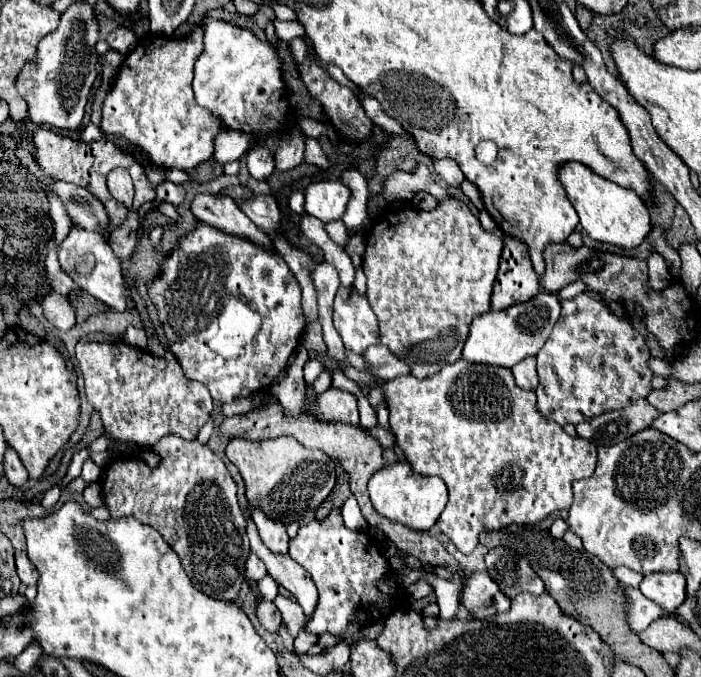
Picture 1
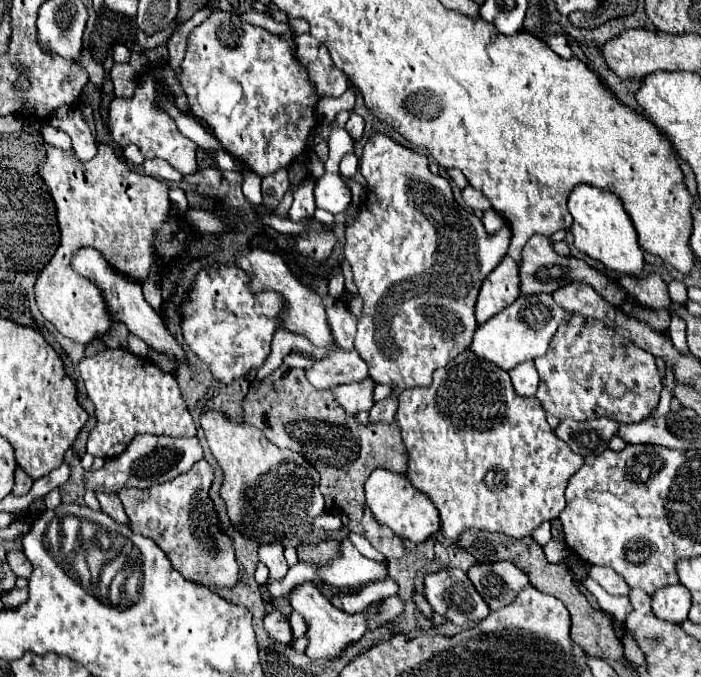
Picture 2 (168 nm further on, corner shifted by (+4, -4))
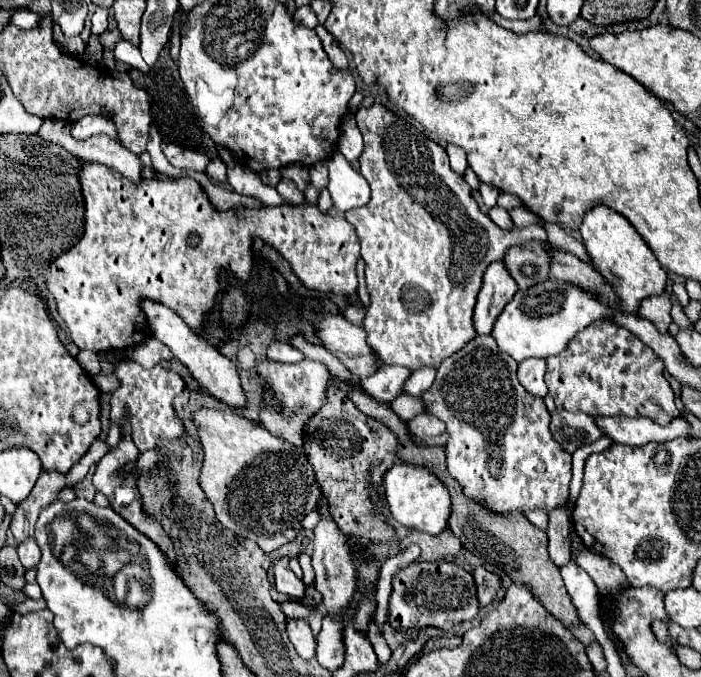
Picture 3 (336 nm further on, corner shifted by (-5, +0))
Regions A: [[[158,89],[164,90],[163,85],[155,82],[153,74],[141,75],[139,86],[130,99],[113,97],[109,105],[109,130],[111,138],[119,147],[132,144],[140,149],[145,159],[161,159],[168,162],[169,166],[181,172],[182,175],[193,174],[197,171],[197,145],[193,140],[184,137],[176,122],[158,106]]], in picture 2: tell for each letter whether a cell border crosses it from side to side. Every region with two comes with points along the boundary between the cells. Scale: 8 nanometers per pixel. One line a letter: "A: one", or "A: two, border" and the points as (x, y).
A: one

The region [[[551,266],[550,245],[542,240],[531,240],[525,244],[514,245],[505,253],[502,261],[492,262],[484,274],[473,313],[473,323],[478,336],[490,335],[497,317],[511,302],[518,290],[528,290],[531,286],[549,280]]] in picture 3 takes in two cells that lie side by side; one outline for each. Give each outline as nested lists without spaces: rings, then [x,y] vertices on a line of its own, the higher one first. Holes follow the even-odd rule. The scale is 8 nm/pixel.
[[[531,240],[514,245],[502,261],[517,282],[518,290],[528,290],[549,280],[552,257],[548,242]]]
[[[503,261],[492,262],[484,274],[473,313],[478,336],[490,335],[497,317],[517,292],[517,282]]]

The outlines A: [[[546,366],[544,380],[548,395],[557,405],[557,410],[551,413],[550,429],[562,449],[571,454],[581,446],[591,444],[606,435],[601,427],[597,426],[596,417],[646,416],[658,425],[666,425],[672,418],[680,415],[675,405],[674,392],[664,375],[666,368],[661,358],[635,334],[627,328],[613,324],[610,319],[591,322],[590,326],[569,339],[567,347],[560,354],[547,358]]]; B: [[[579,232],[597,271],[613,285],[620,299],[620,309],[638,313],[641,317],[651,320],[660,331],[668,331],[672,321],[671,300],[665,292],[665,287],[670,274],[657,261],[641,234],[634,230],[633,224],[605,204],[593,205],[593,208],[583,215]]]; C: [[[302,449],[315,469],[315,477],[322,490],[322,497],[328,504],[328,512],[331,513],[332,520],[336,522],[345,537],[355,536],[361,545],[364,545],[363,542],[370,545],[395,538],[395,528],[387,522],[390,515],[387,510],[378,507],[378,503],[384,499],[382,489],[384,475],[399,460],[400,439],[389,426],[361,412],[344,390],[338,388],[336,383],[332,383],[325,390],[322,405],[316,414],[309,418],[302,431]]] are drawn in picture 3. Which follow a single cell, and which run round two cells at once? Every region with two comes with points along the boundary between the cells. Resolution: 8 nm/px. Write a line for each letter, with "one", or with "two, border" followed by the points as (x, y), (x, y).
A: two, border (557, 409), (582, 411), (595, 417)
B: two, border (664, 291), (647, 296), (638, 305), (638, 312)
C: one

